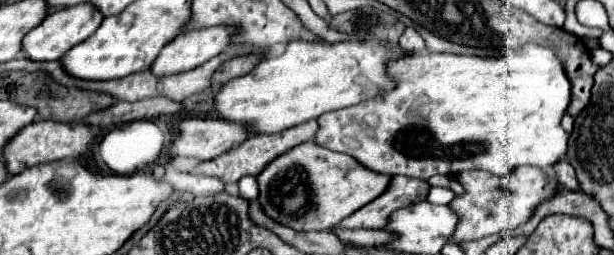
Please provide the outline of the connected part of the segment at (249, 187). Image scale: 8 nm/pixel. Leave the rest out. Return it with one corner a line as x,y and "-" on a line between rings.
242,177
238,181
238,185
240,185
240,195
244,199
250,201
250,199
258,197
258,181
256,181
256,177

